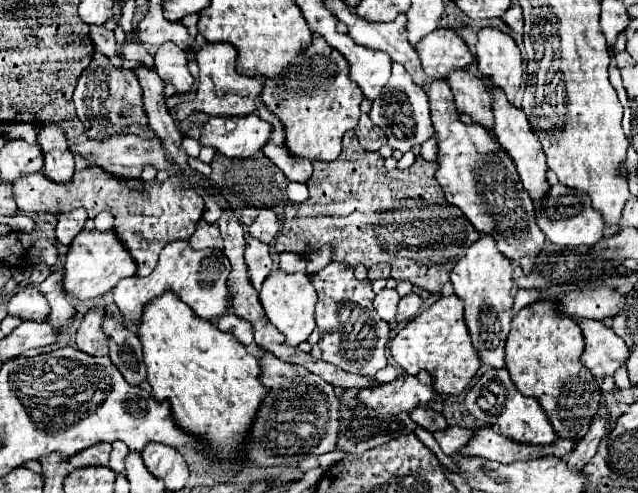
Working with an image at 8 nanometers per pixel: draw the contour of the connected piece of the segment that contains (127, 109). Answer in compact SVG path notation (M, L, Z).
M95 53L91 65L81 73L79 83L73 91L73 103L77 119L85 125L85 135L89 139L105 141L113 135L123 135L125 127L141 125L147 127L147 115L143 109L143 93L139 79L133 71L111 67L109 59L101 53Z

